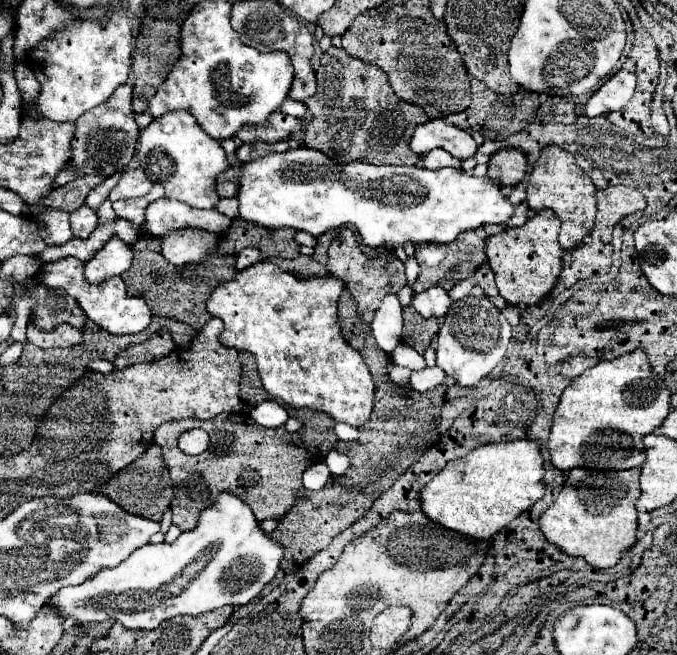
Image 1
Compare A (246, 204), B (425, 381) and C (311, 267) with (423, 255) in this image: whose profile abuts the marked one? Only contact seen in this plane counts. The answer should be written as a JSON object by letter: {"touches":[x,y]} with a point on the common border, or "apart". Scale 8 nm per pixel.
{"A":{"touches":[444,243]},"B":"apart","C":"apart"}

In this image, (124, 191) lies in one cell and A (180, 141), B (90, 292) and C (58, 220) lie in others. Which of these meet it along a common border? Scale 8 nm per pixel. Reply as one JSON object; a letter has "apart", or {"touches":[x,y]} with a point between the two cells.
{"A":{"touches":[146,175]},"B":"apart","C":"apart"}

